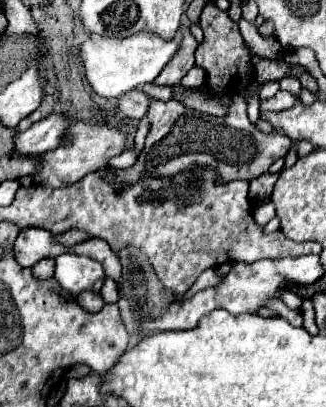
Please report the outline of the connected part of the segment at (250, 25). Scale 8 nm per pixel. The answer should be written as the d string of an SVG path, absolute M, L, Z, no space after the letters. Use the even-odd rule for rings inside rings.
M239 19L239 29L243 35L243 41L247 43L247 47L261 59L281 59L283 57L283 47L279 45L279 41L271 35L271 37L263 37L257 31L257 25L253 21L247 19Z

